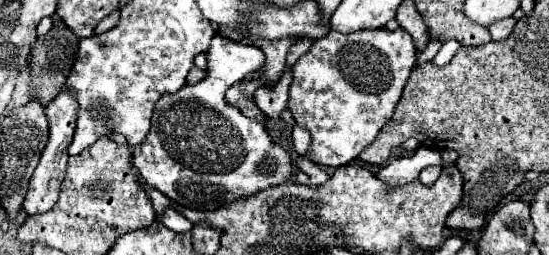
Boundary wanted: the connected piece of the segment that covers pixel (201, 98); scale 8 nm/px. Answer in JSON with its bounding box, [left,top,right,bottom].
[132,31,292,211]

